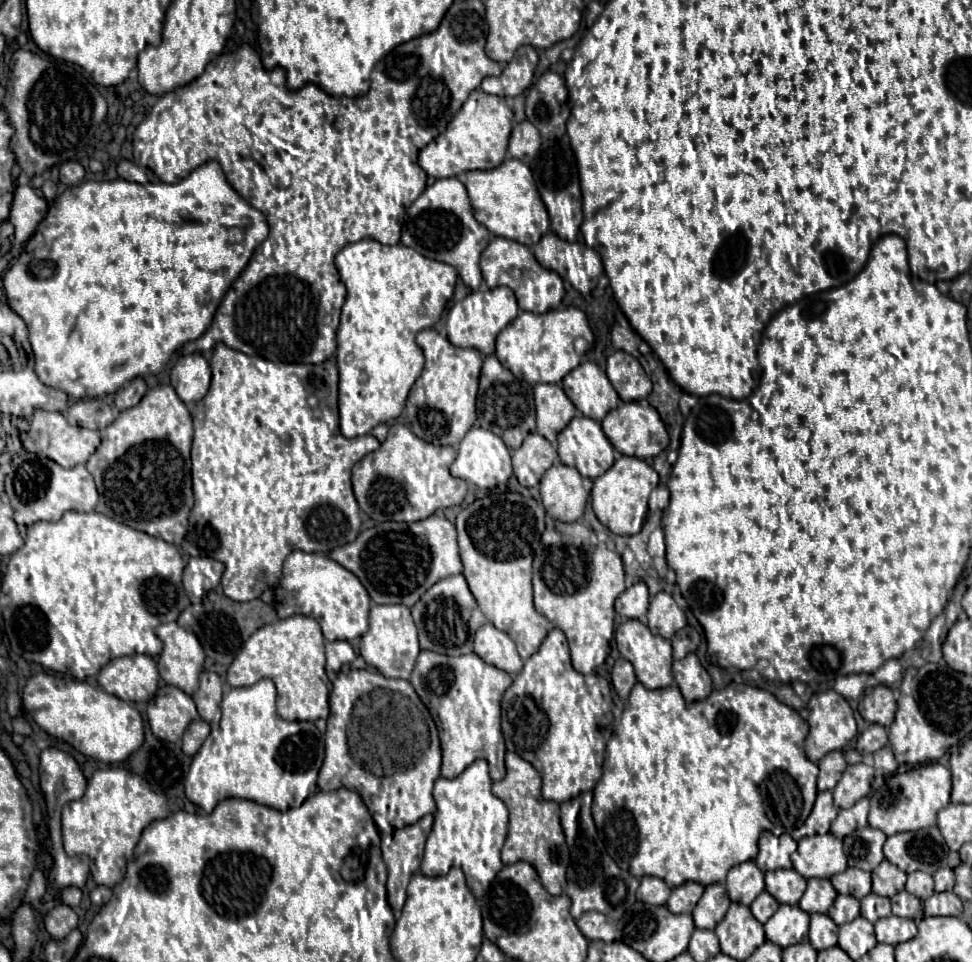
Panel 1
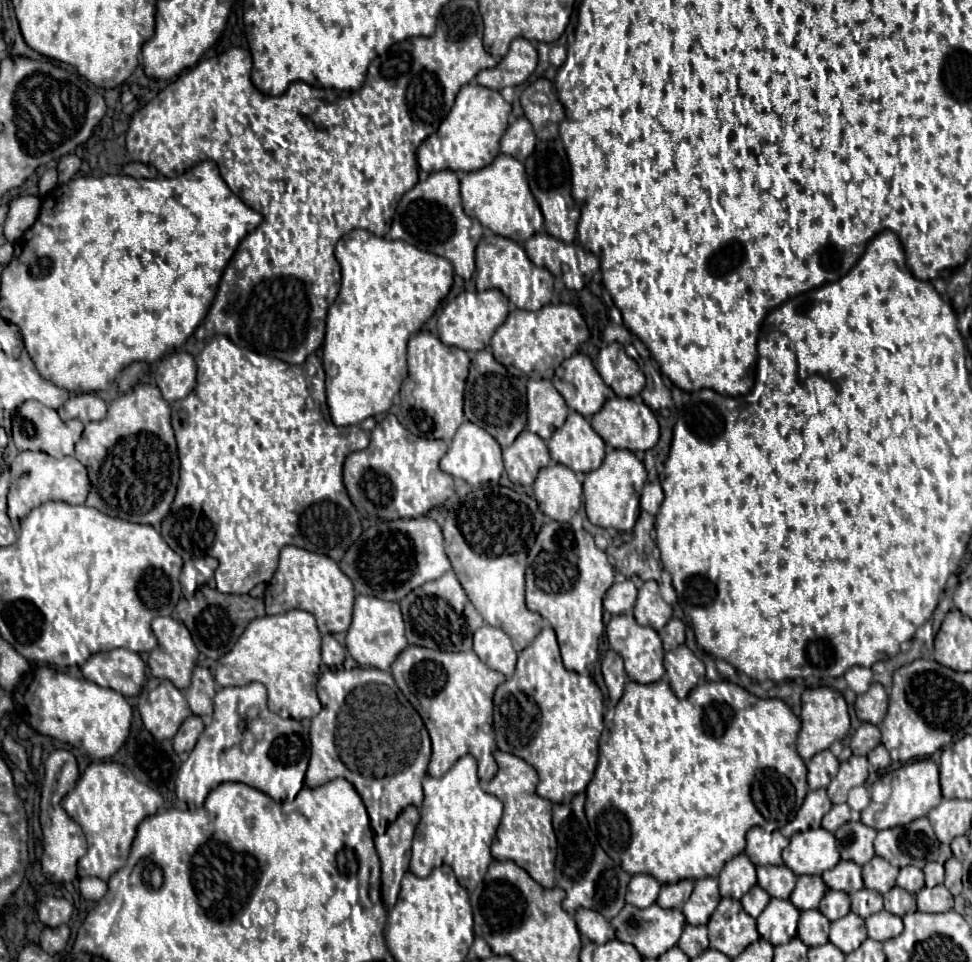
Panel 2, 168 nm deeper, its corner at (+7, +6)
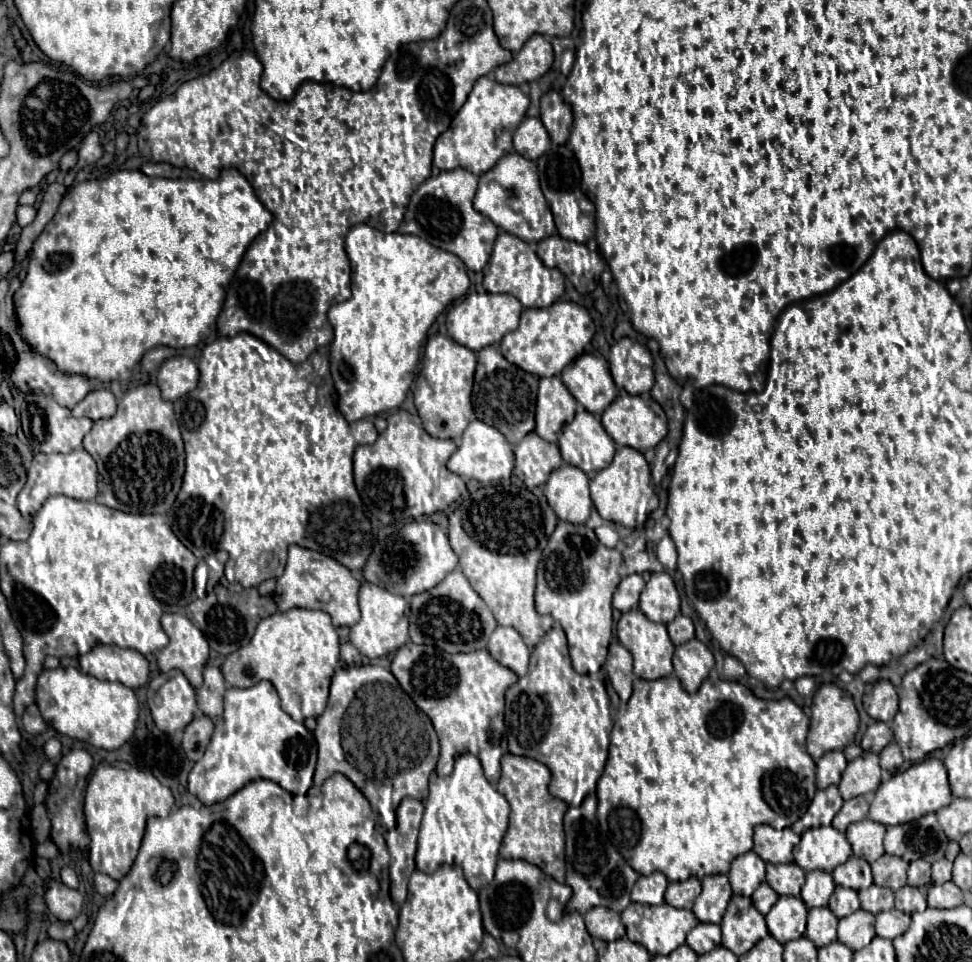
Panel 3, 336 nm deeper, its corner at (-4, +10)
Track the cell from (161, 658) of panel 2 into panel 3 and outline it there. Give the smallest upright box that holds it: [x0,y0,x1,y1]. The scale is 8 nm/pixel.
[157,614,209,688]

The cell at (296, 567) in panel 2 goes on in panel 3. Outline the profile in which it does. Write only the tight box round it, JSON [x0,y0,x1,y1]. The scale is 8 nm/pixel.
[273,546,361,626]

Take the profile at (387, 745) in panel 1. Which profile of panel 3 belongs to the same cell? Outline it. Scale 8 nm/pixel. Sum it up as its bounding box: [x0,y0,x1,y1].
[313,665,439,820]

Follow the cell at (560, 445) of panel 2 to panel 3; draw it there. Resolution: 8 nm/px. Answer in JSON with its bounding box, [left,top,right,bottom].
[559,406,615,474]

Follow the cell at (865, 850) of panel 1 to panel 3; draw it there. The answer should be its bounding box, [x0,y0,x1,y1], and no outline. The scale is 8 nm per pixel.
[847,820,885,864]

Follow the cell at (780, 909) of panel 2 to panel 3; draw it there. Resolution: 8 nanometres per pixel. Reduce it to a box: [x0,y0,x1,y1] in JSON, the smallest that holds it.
[765,896,807,944]

